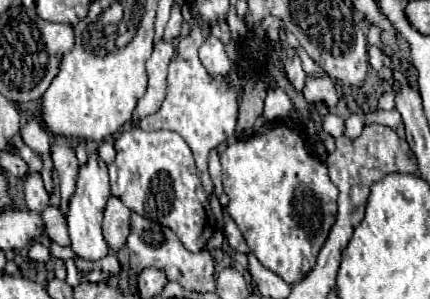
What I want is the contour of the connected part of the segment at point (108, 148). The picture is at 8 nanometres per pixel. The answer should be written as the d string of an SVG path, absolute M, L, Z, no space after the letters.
M104 141L98 148L98 153L100 155L100 158L107 164L110 165L116 155L116 151L114 148L113 143L109 141Z

